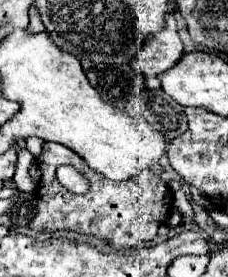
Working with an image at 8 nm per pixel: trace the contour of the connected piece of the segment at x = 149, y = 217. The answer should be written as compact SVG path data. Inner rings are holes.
M46 142L42 154L36 158L38 168L42 170L42 180L38 186L38 212L34 220L30 222L36 230L74 230L82 234L94 234L98 238L104 238L112 242L118 248L134 248L144 242L150 242L156 238L156 230L162 222L166 222L170 210L172 210L172 192L168 184L154 174L152 170L144 170L138 176L124 180L124 182L112 182L104 178L102 174L94 172L76 152L72 152L66 146L60 146L56 142ZM60 164L72 164L76 166L88 180L90 180L90 192L86 194L72 194L68 192L58 180L56 180L56 168Z

